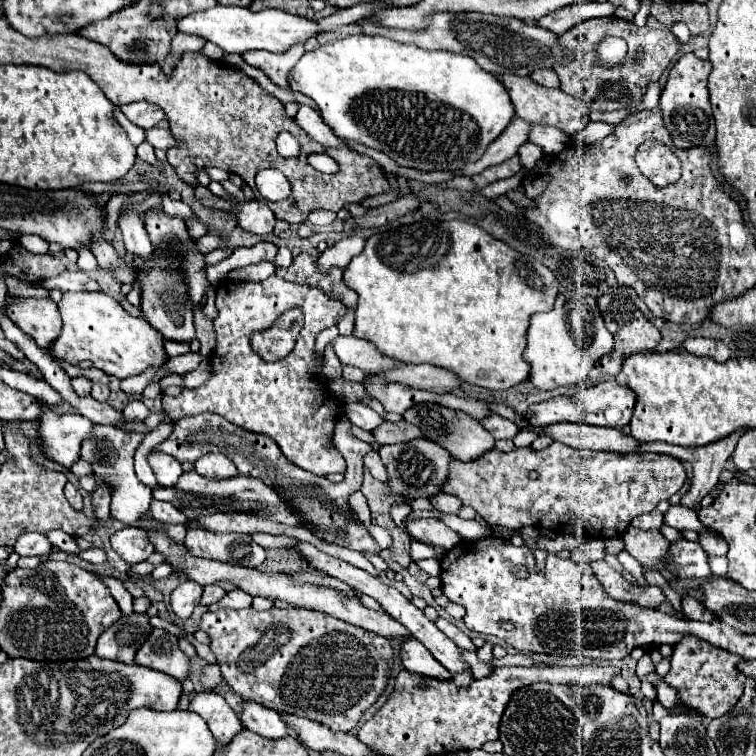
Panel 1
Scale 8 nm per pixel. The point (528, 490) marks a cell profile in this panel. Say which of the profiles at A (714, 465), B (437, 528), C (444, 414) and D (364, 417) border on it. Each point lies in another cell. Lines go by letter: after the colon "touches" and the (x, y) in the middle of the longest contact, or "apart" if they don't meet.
A: touches (661, 453)
B: apart
C: touches (471, 459)
D: apart

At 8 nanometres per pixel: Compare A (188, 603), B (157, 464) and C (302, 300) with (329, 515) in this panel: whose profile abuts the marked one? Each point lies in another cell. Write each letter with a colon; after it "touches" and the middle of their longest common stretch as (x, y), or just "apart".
A: apart
B: touches (168, 454)
C: touches (254, 432)

